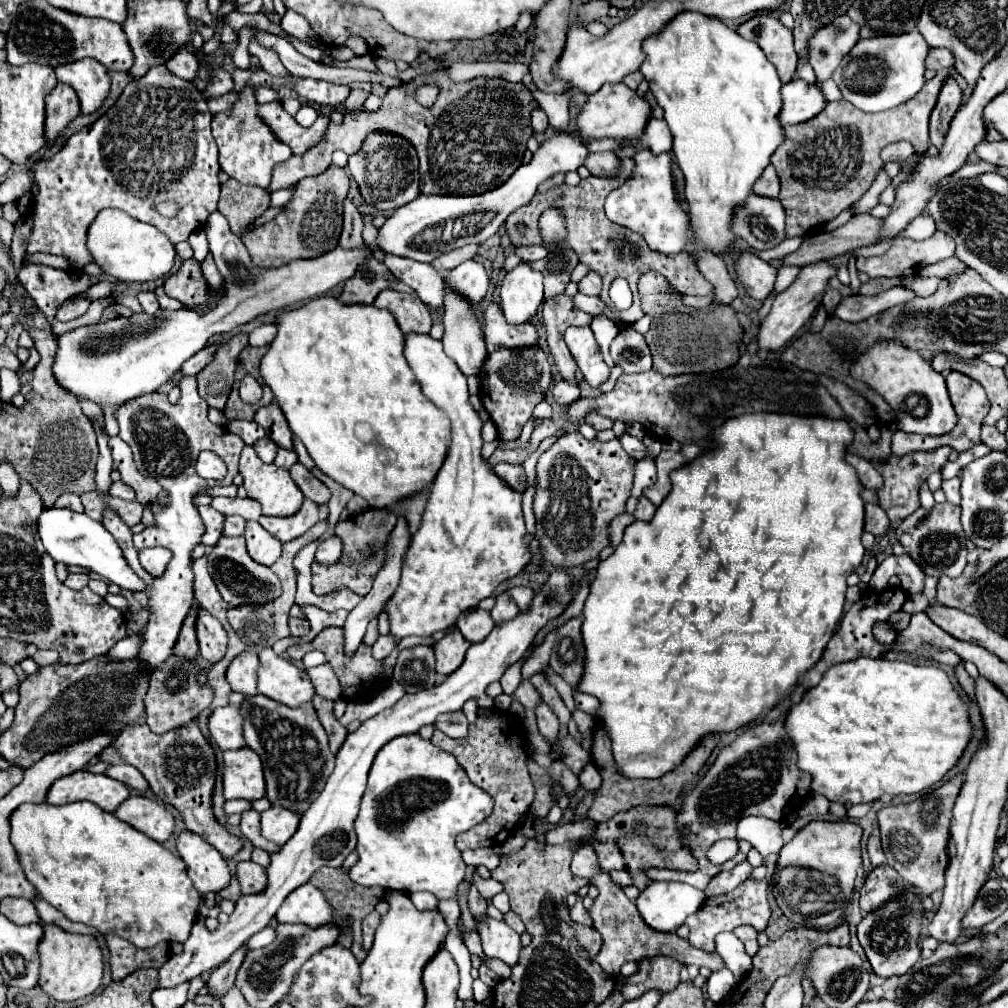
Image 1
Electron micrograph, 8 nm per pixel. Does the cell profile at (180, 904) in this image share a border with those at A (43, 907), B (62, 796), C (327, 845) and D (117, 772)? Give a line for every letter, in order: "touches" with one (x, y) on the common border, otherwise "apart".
A: touches (67, 917)
B: touches (80, 801)
C: touches (191, 929)
D: apart

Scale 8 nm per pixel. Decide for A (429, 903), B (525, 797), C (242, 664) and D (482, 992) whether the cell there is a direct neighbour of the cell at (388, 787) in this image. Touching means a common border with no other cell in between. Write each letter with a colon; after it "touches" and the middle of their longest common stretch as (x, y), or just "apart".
A: touches (428, 892)
B: touches (471, 783)
C: apart
D: touches (472, 992)

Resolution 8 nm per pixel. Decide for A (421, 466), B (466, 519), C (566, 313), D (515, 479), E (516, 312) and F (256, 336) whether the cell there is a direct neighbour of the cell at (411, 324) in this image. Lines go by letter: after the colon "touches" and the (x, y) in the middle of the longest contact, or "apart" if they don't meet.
A: touches (393, 317)
B: touches (416, 334)
C: apart
D: apart
E: apart
F: apart

